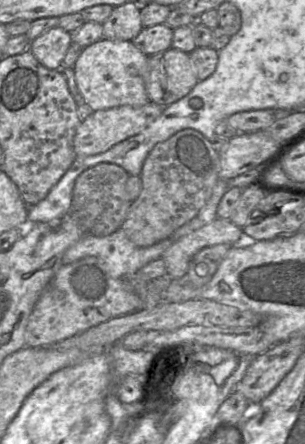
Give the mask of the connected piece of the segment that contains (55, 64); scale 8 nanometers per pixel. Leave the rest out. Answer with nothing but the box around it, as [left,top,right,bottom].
[29,26,71,70]

